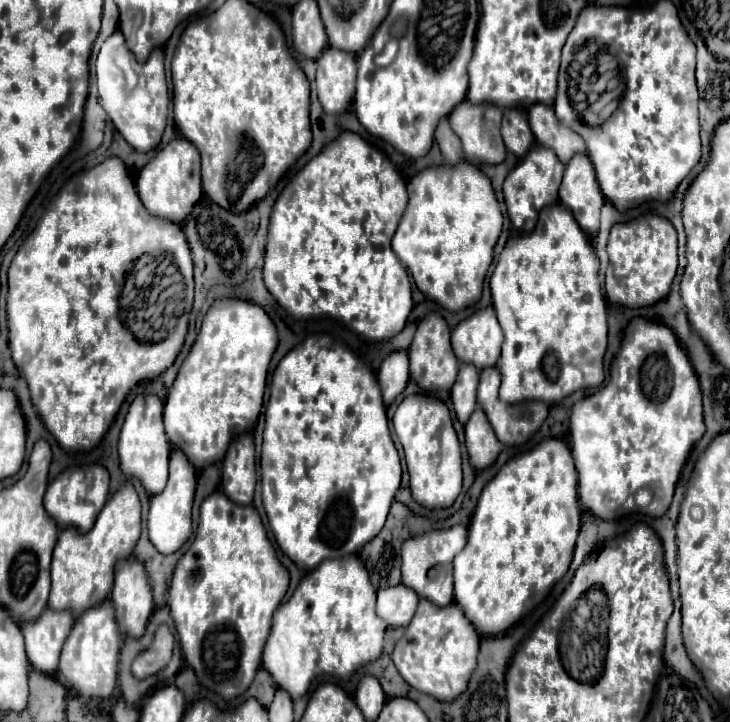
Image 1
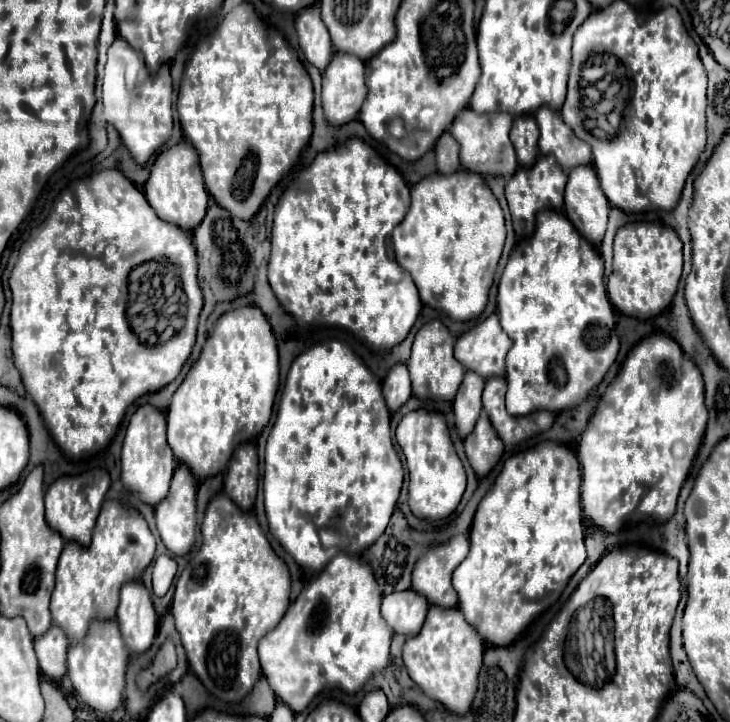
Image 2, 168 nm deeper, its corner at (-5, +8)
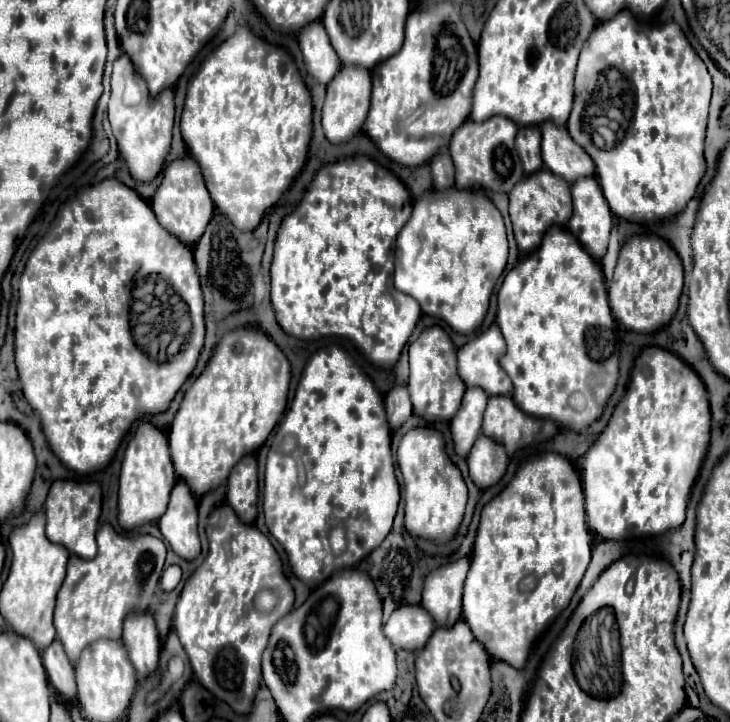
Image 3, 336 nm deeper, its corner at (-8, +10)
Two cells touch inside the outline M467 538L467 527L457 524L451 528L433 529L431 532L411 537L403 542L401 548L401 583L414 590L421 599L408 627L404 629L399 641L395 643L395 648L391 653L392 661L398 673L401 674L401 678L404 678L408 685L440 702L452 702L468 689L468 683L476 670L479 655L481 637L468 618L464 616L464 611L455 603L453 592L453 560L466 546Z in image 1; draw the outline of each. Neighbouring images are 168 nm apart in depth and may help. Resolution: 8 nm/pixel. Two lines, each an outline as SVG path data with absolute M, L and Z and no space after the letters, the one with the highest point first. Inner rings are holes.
M457 524L405 540L401 548L401 583L414 590L421 599L435 603L435 606L448 606L454 601L453 560L466 546L467 538L467 527Z
M420 599L416 613L395 643L391 657L401 678L412 688L440 702L452 702L468 689L477 667L480 641L475 627L455 601L440 607L427 599Z

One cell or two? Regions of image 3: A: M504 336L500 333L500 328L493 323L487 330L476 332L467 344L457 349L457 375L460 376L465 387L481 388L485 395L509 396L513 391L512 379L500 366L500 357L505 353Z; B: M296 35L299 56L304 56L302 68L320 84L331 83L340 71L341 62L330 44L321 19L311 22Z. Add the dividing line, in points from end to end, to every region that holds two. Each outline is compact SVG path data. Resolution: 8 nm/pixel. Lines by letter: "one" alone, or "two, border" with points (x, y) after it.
A: one
B: one

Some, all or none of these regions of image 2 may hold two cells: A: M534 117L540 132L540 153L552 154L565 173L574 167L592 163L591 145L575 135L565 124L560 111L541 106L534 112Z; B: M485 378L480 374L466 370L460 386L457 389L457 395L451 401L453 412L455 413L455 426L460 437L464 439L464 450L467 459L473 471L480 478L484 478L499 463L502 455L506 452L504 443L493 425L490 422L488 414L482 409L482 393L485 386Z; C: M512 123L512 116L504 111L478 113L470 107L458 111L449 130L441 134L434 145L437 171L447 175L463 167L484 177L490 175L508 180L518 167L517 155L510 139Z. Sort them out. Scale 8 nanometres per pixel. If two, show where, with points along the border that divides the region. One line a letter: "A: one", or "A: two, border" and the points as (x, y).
A: one
B: two, border (482, 409), (472, 429), (464, 439)
C: two, border (449, 130), (459, 147), (459, 162), (461, 166)

